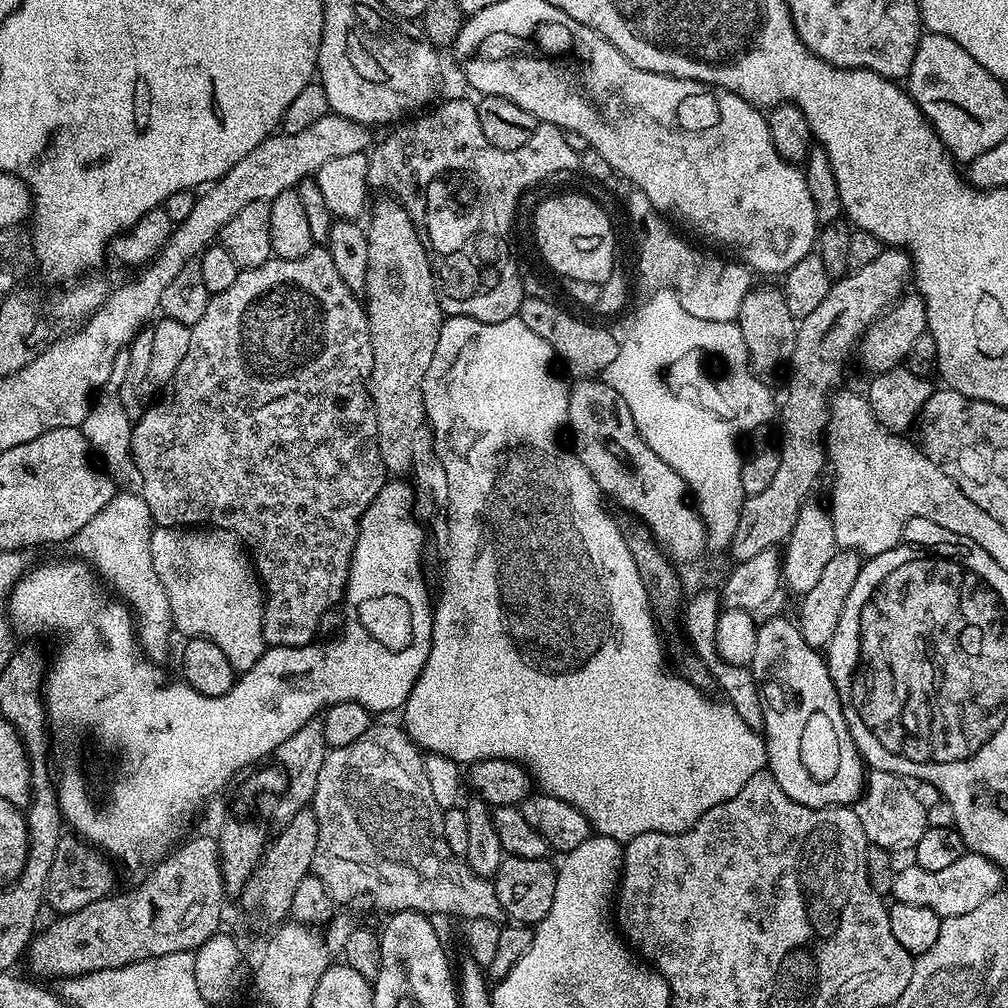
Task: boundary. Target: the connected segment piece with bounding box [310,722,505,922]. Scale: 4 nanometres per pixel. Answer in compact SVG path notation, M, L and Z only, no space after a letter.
M373 723L372 727L366 730L366 734L362 734L362 738L358 738L358 742L350 742L350 746L345 748L331 749L322 762L322 770L318 770L318 786L314 786L314 798L310 807L312 813L318 818L318 846L314 849L311 875L322 878L322 886L326 886L330 898L337 905L348 904L351 900L360 900L363 896L369 896L384 911L384 914L449 912L452 916L464 916L465 921L474 918L490 918L500 922L505 919L502 902L498 902L495 883L487 876L474 874L470 870L470 866L464 863L461 857L456 856L454 850L450 850L450 846L446 846L446 838L442 834L442 822L446 819L445 809L440 808L434 800L433 791L430 790L430 781L424 773L424 756L421 749L416 747L415 742L410 739L399 723Z

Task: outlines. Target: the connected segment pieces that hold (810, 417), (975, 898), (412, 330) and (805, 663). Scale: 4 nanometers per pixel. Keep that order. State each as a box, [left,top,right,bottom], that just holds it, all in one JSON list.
[[730,246,913,562],[890,852,1002,918],[362,199,446,476],[750,616,866,808]]

